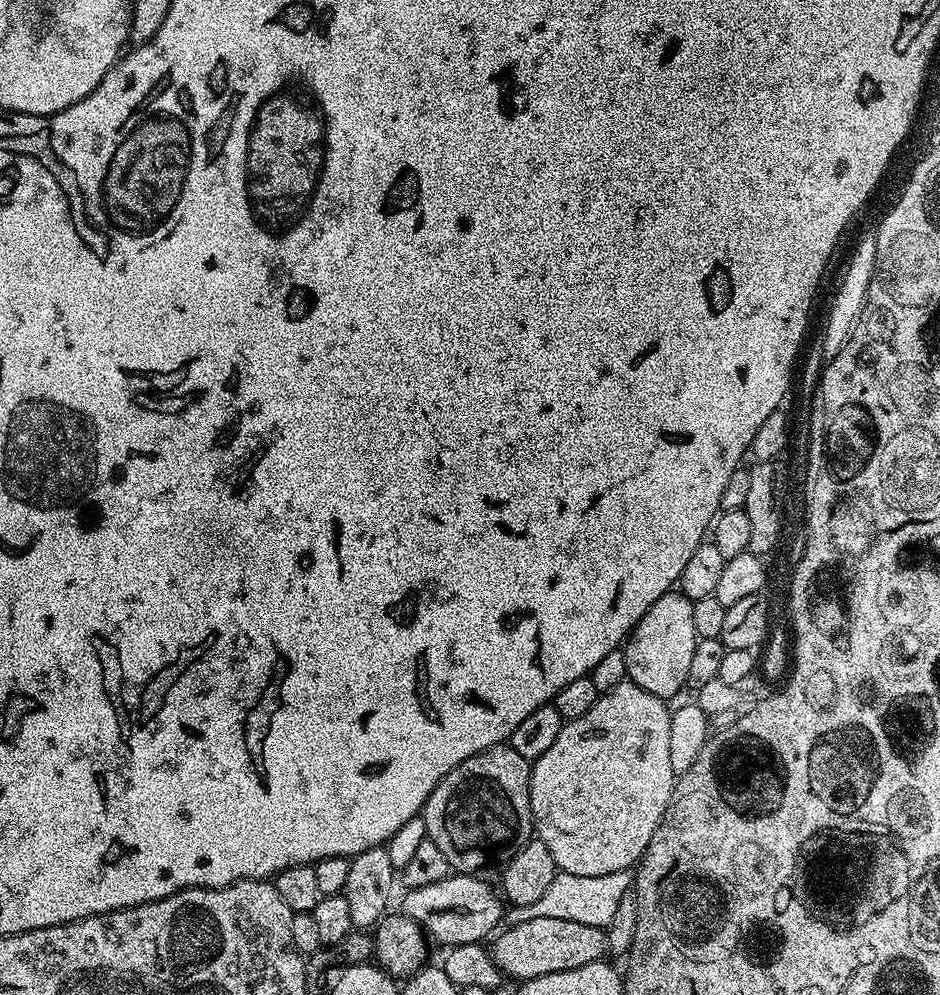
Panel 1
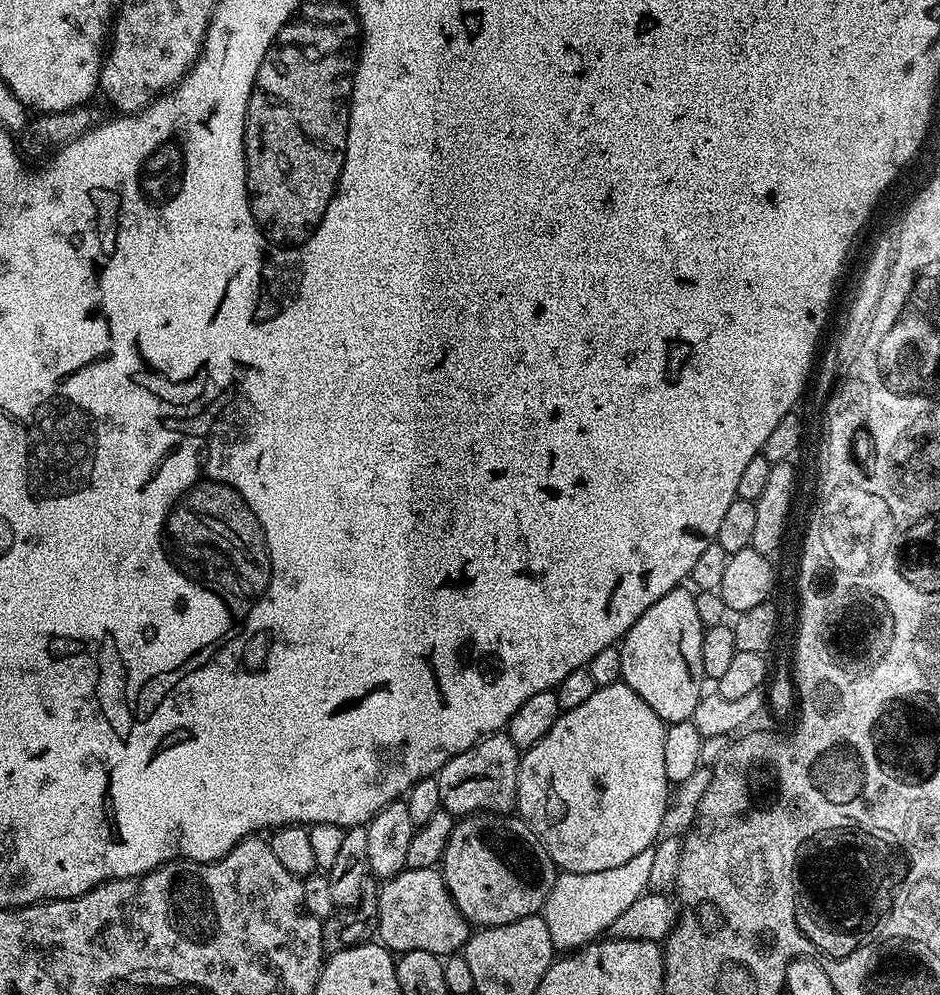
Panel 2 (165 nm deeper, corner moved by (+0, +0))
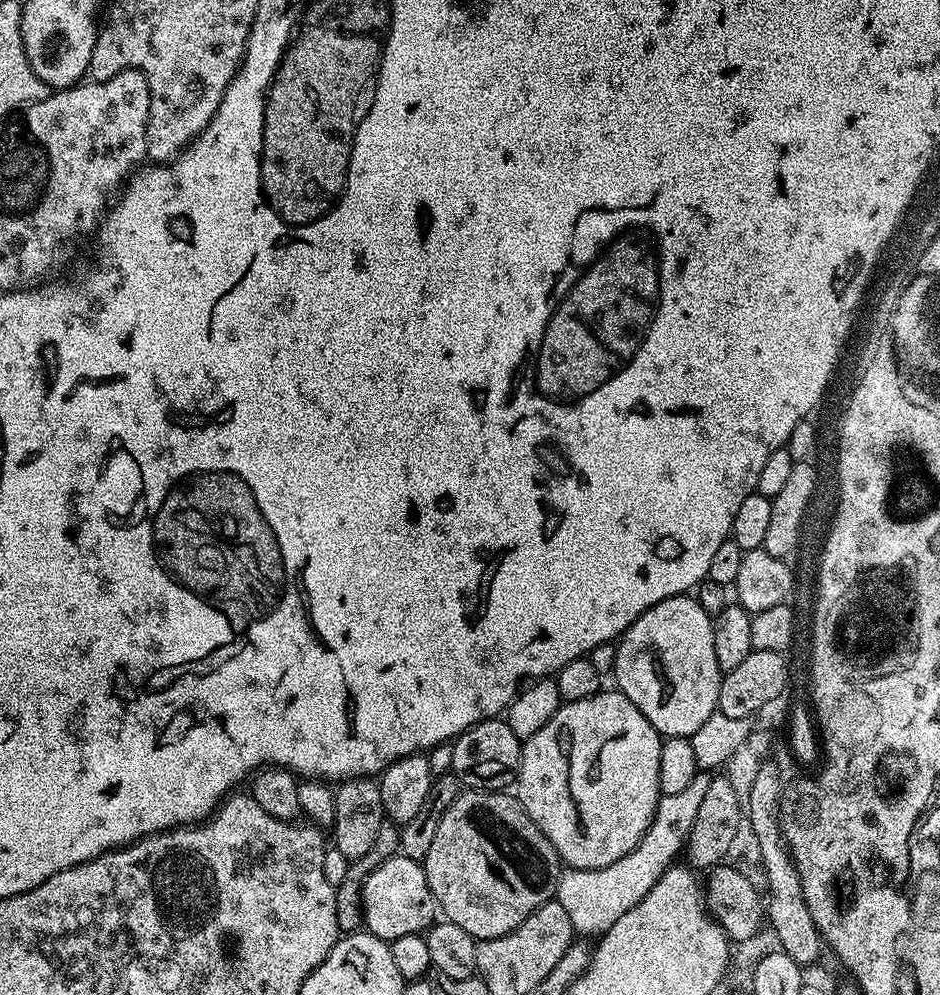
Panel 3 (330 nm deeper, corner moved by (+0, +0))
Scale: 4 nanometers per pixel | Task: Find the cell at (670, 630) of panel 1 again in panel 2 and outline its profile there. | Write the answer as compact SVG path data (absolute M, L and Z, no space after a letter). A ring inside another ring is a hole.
M681 586L670 590L666 594L662 594L662 598L658 598L658 602L654 602L654 606L650 606L650 610L646 610L646 614L642 614L642 618L638 618L638 622L634 622L634 626L630 626L630 630L624 635L618 647L622 654L622 674L620 680L630 686L630 690L634 690L634 694L638 694L638 698L642 698L642 702L646 702L646 706L650 706L650 710L654 710L654 714L658 714L658 718L668 724L677 724L683 720L691 720L694 710L698 706L700 697L705 695L706 677L702 670L702 638L704 637L705 626L702 618L698 618L698 606L696 605L696 597L687 587Z

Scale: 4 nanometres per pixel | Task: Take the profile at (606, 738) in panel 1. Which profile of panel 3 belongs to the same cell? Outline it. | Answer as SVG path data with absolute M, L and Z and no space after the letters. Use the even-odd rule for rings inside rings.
M611 691L561 703L554 718L527 737L520 750L514 795L568 868L594 870L626 858L646 834L662 795L658 778L662 737L630 698Z

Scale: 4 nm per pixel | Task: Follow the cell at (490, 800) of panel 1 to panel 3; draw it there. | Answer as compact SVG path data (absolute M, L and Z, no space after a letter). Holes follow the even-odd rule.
M507 719L484 720L456 737L452 744L454 750L452 772L468 790L507 789L515 781L516 772L520 768L521 747L521 737L516 736L514 730L510 730Z

